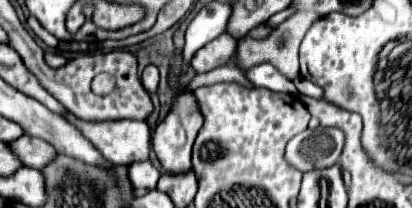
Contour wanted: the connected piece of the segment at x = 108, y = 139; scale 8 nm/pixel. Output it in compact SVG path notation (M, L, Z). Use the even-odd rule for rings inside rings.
M81 122L77 128L93 142L93 146L97 146L97 150L101 150L101 154L105 154L105 158L109 158L109 162L117 166L131 166L133 162L149 160L151 132L145 122L101 122L101 126L93 126L93 122Z

